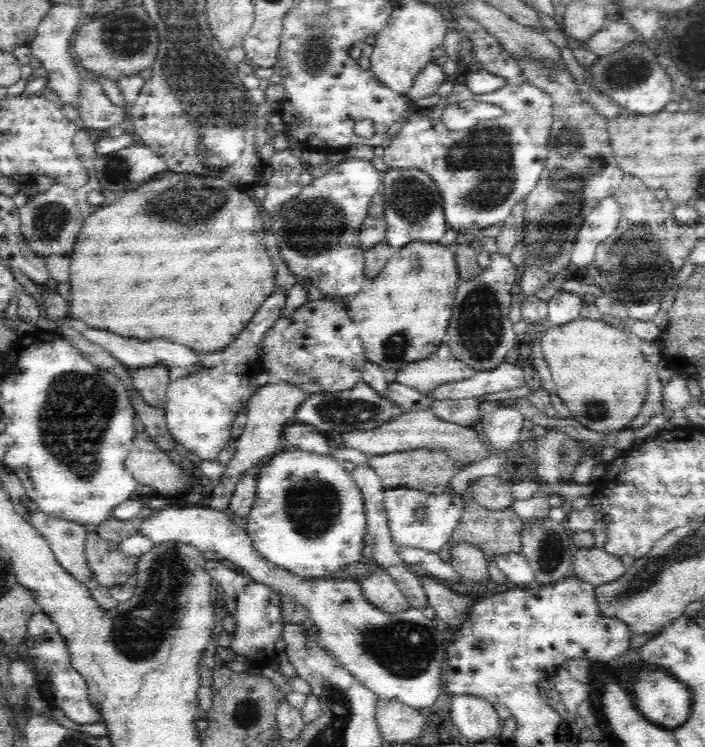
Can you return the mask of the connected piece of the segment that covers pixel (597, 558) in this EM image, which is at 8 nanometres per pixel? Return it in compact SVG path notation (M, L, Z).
M575 549L570 575L589 583L596 590L617 582L627 570L620 559L610 557L603 549Z

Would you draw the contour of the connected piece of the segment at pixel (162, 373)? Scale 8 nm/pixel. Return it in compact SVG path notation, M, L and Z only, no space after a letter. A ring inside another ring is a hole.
M164 363L134 369L131 374L132 386L144 397L146 404L157 409L162 409L166 404L170 381L170 371Z

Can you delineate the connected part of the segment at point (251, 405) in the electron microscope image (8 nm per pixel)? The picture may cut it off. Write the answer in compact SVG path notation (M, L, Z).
M271 381L268 385L260 387L259 390L247 402L245 413L247 422L242 434L236 440L236 448L232 458L225 466L224 472L219 476L218 483L207 495L207 499L201 503L208 510L218 510L226 513L230 508L230 500L239 480L244 472L248 472L264 456L274 455L280 440L286 435L287 427L297 423L295 415L298 407L306 400L305 394L292 386L289 382Z

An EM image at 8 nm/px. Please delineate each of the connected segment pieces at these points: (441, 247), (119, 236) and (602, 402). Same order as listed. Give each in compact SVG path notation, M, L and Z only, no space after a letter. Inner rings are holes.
M411 240L395 251L386 261L385 267L380 271L380 274L378 274L374 280L367 282L364 288L356 296L349 298L347 305L345 306L346 312L352 319L352 322L357 326L367 361L372 361L380 365L380 367L384 367L384 370L392 368L398 371L403 366L406 366L406 364L424 360L426 355L434 352L438 348L438 345L445 341L446 327L448 326L448 321L450 320L453 311L452 304L460 281L458 265L456 265L456 251L454 251L450 245L442 243L441 240L430 242L424 240Z
M166 174L152 182L142 183L136 190L131 190L117 198L112 206L96 210L82 226L78 240L74 244L74 250L68 256L70 270L72 270L70 272L72 302L68 308L68 318L75 320L77 324L106 328L106 330L112 330L122 336L134 336L134 338L144 338L144 340L170 338L172 342L180 342L180 344L192 348L194 352L198 352L198 356L222 351L246 328L262 303L277 287L274 264L272 264L272 258L266 252L266 244L264 244L264 222L268 226L264 214L260 213L258 206L252 202L252 197L246 196L237 188L232 188L222 178L206 178L206 176L192 176L192 174Z
M579 316L565 325L550 327L539 341L556 394L572 420L600 434L630 427L629 422L645 401L648 374L642 368L640 350L628 344L616 325Z

